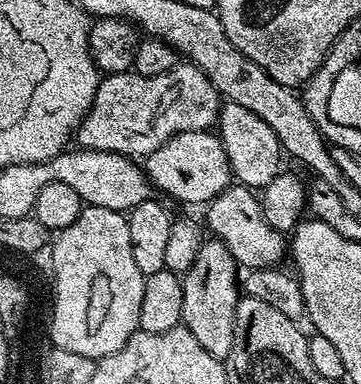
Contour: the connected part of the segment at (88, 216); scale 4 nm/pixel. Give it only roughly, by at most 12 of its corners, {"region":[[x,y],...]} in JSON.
{"region":[[120,211],[56,232],[53,346],[99,360],[139,329]]}

